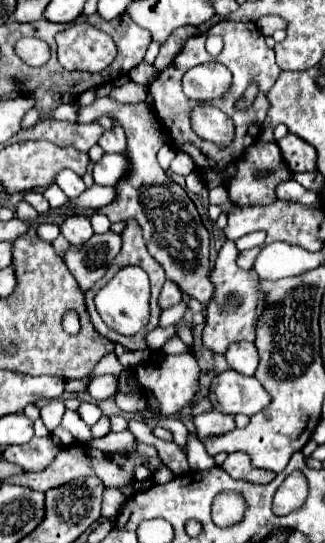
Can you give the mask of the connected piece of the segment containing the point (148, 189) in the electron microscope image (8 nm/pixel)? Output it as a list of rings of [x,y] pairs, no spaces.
[[[108,96],[96,99],[86,107],[81,106],[77,99],[71,103],[78,109],[78,123],[86,124],[101,116],[116,118],[122,124],[128,138],[128,148],[124,156],[128,156],[132,168],[128,170],[128,176],[114,186],[116,200],[104,208],[98,208],[96,212],[106,214],[110,222],[122,222],[126,218],[134,218],[142,226],[142,234],[150,256],[158,260],[158,264],[164,268],[166,278],[178,284],[182,294],[188,294],[202,306],[208,306],[216,290],[214,284],[210,282],[210,260],[208,260],[210,234],[202,224],[200,214],[194,202],[188,198],[186,190],[178,186],[168,176],[168,172],[158,164],[156,154],[164,142],[162,136],[158,136],[160,128],[154,120],[154,112],[146,106],[146,102],[120,106]]]

